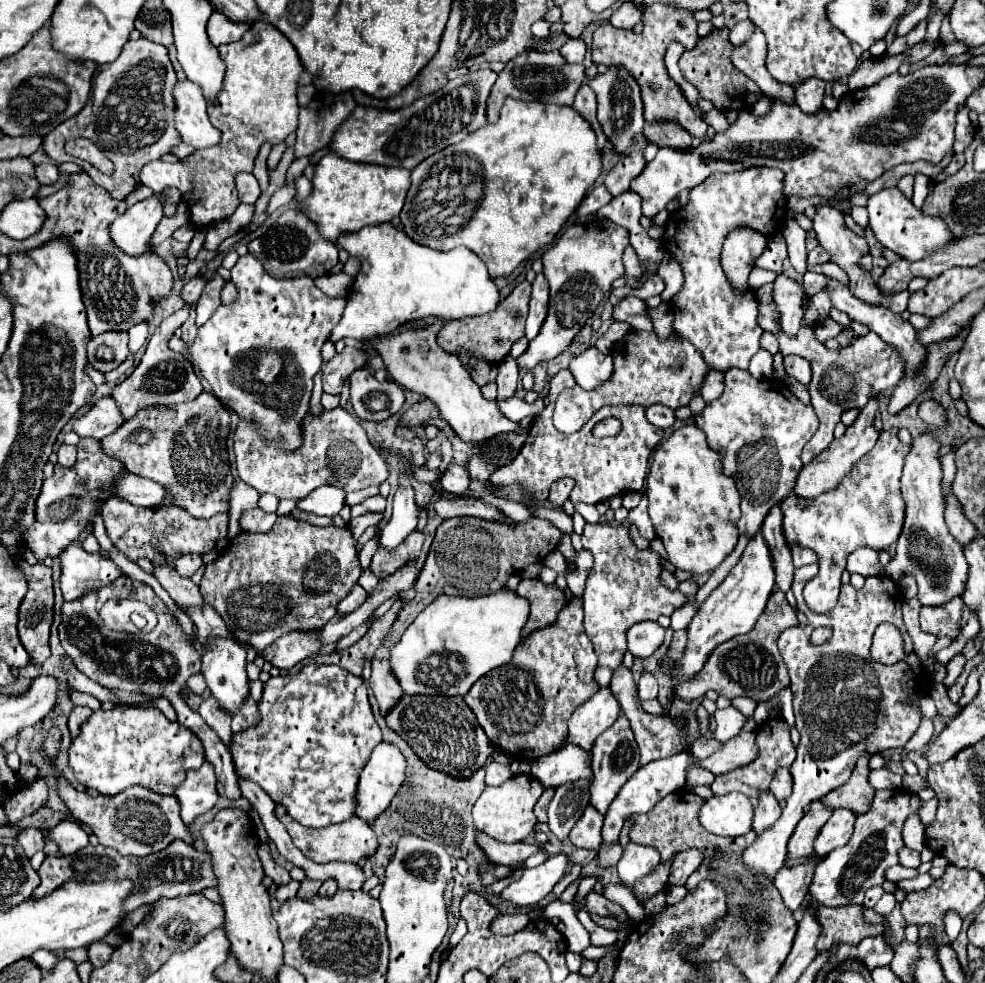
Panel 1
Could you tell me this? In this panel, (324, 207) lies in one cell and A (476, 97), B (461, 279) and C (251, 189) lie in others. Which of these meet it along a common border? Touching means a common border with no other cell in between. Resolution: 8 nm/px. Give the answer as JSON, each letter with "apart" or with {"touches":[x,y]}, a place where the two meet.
{"A":{"touches":[368,162]},"B":{"touches":[360,228]},"C":"apart"}

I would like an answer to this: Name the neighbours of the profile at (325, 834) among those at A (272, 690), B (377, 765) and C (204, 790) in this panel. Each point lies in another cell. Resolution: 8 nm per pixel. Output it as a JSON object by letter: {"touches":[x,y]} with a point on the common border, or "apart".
{"A":{"touches":[311,826]},"B":{"touches":[363,819]},"C":"apart"}

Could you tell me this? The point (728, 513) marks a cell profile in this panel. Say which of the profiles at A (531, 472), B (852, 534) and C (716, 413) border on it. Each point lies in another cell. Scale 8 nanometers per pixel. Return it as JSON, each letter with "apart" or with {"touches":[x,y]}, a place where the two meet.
{"A":{"touches":[648,465]},"B":"apart","C":{"touches":[725,472]}}

